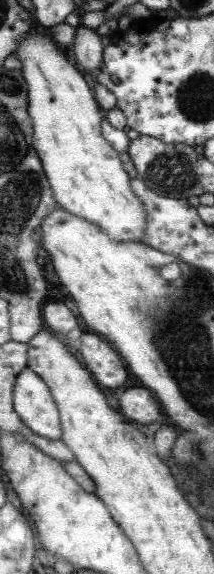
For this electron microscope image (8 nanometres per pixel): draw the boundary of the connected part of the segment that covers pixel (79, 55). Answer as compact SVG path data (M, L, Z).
M80 24L75 30L71 54L76 65L84 71L100 72L104 56L101 32Z

